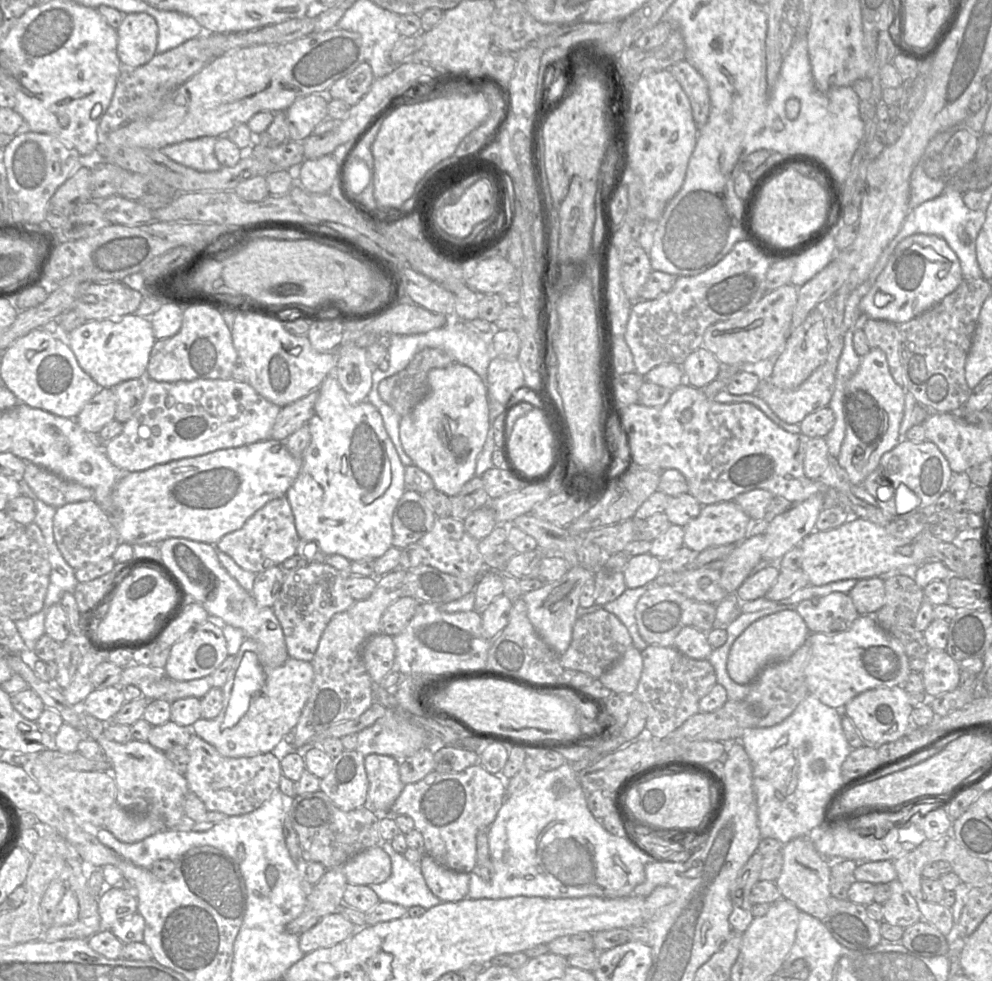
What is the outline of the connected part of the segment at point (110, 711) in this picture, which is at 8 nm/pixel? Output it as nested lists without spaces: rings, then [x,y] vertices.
[[[119,686],[94,689],[79,706],[81,712],[109,723],[126,702]]]

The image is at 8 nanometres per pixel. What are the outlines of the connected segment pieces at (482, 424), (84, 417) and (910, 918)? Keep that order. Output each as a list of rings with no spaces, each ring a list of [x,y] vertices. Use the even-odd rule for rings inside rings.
[[[453,363],[428,372],[426,394],[408,414],[401,417],[399,435],[402,447],[414,466],[432,478],[434,489],[452,497],[475,476],[477,458],[483,449],[489,429],[489,399],[485,384],[471,368]]]
[[[102,388],[76,417],[78,425],[88,434],[98,432],[115,419],[116,396],[112,388]]]
[[[897,879],[888,883],[891,896],[883,904],[884,922],[907,928],[923,920],[916,900]]]

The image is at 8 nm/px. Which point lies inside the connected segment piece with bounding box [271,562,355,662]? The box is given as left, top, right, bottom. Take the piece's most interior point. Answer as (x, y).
(310, 596)

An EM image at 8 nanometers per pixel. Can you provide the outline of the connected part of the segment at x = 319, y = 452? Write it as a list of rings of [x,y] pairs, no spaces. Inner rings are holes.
[[[329,373],[318,389],[319,396],[314,406],[313,415],[305,424],[310,430],[311,441],[301,456],[300,472],[285,495],[292,509],[295,528],[300,539],[316,543],[326,556],[338,554],[351,562],[358,560],[374,561],[381,557],[392,546],[393,513],[398,501],[406,491],[404,484],[405,466],[402,464],[397,450],[385,430],[381,414],[370,402],[365,400],[359,404],[352,404],[348,400],[347,393],[342,389],[333,373]]]

